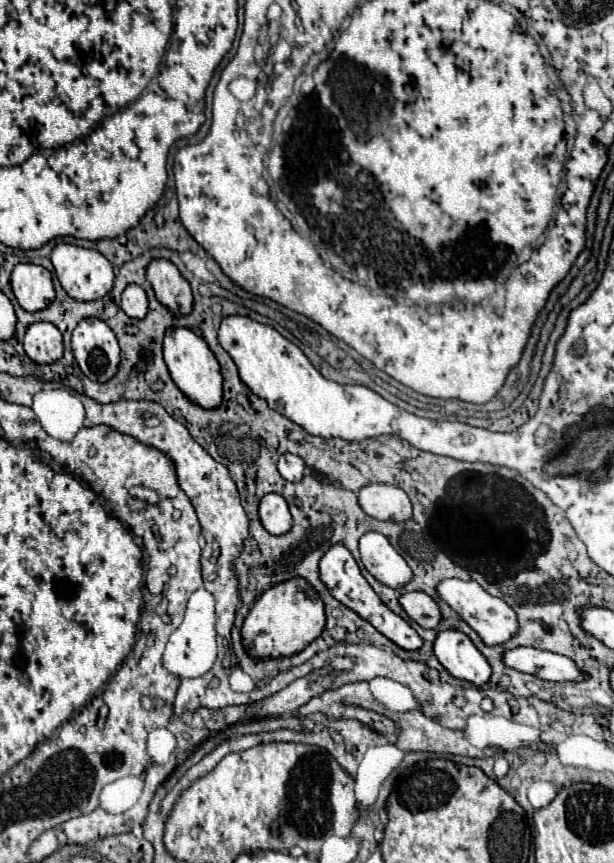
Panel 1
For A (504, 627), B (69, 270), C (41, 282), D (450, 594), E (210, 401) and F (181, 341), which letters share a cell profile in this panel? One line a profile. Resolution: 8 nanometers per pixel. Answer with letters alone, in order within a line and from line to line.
A D
B
C
E F

